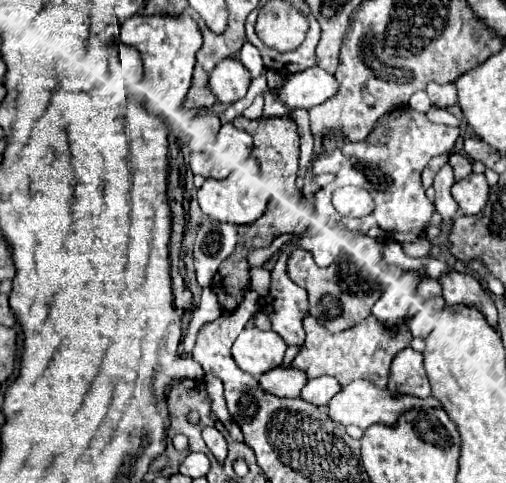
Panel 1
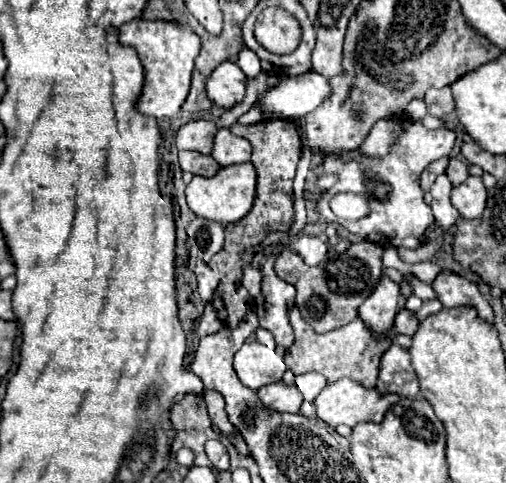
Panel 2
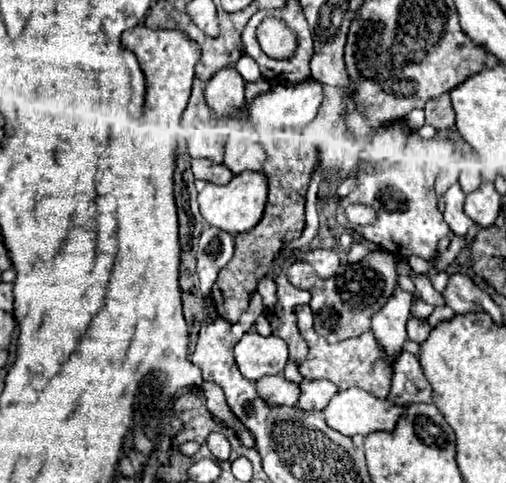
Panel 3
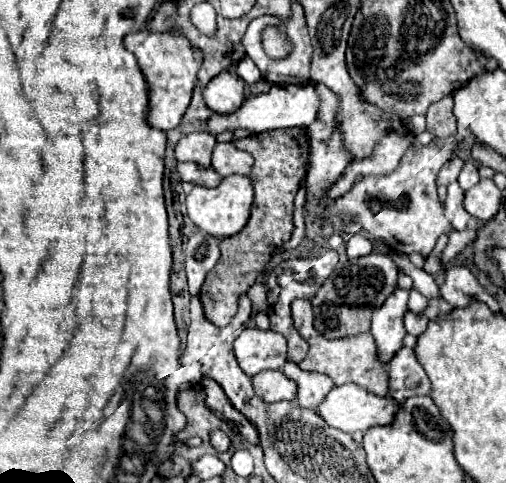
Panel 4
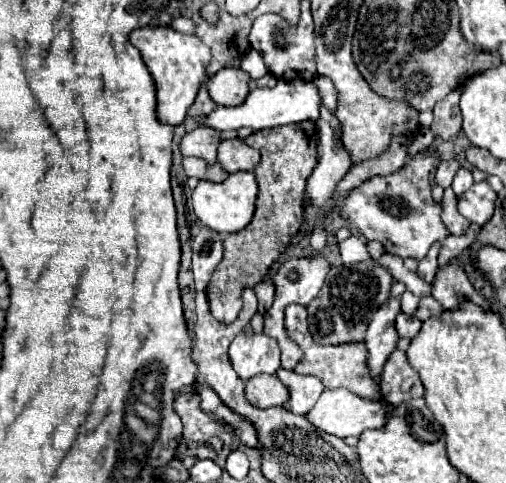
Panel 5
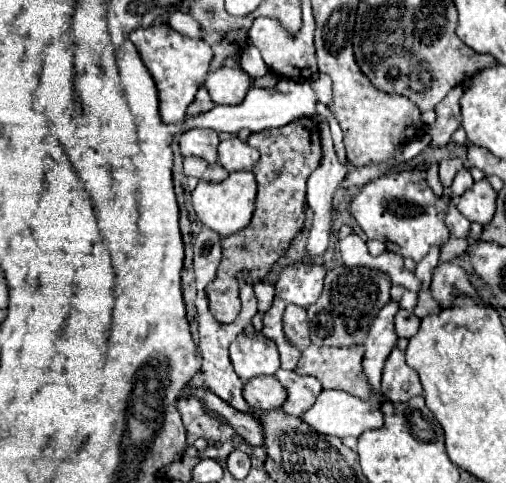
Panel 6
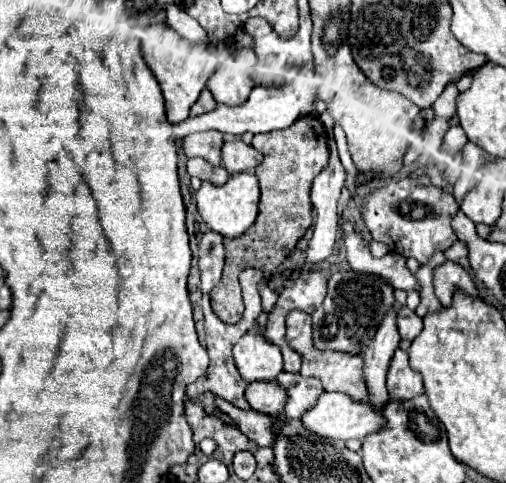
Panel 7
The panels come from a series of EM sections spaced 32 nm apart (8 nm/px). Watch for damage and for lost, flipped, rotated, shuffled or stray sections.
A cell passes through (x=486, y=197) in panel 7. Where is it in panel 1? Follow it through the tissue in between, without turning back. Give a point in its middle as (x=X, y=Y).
(x=471, y=195)

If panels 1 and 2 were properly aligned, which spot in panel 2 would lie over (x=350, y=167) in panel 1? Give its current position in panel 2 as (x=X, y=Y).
(x=348, y=172)

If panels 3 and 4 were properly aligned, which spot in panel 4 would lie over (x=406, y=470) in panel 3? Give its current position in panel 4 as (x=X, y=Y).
(x=406, y=466)

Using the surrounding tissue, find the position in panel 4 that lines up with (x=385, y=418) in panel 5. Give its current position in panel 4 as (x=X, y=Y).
(x=391, y=414)

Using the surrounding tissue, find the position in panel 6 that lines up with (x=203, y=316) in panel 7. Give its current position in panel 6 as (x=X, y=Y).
(x=199, y=314)

